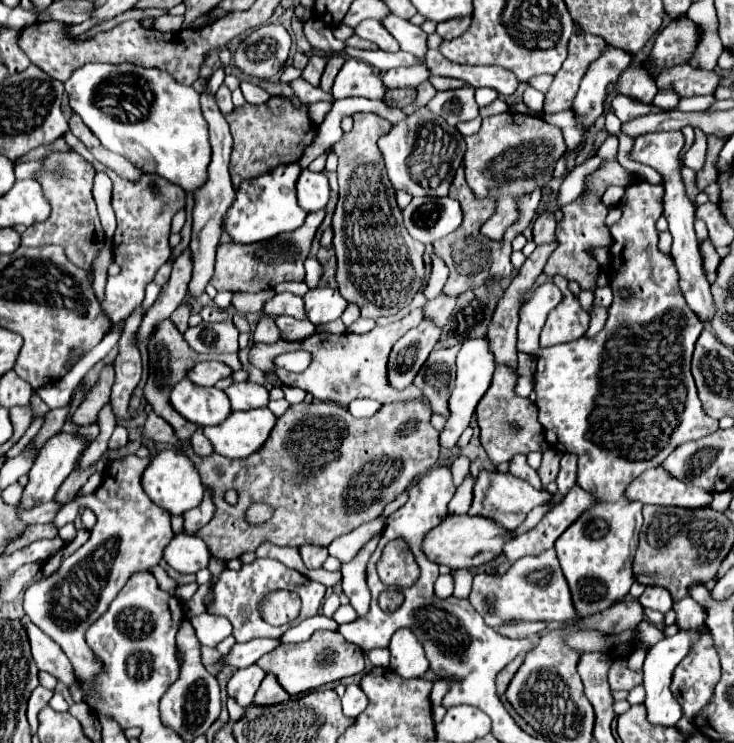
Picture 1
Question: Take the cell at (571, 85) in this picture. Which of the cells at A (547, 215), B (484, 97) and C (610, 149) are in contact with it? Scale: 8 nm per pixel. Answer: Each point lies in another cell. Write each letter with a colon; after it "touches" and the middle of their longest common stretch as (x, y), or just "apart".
A: apart
B: apart
C: apart

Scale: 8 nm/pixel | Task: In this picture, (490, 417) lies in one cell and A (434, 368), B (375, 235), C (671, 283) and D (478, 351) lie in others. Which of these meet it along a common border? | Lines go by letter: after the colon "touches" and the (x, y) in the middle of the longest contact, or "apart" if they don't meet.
A: apart
B: apart
C: touches (539, 422)
D: touches (486, 390)

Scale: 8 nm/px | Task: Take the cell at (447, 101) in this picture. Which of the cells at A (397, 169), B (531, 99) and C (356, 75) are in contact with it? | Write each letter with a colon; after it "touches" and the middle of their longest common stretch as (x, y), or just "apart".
A: touches (440, 116)
B: apart
C: apart

